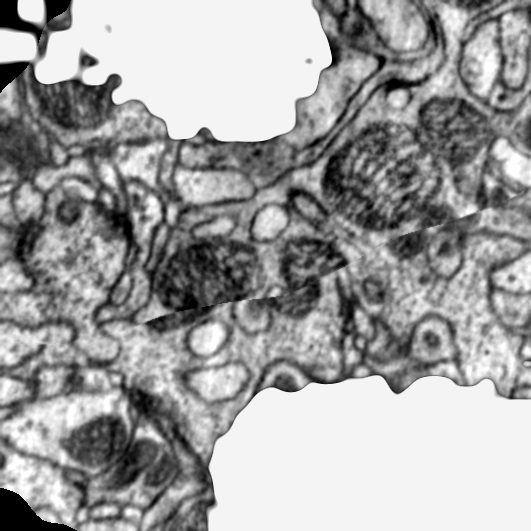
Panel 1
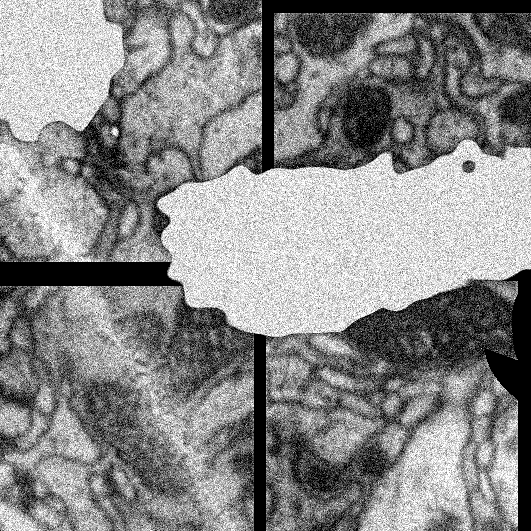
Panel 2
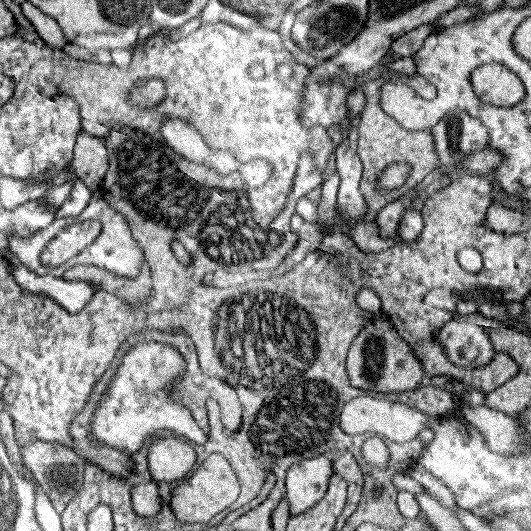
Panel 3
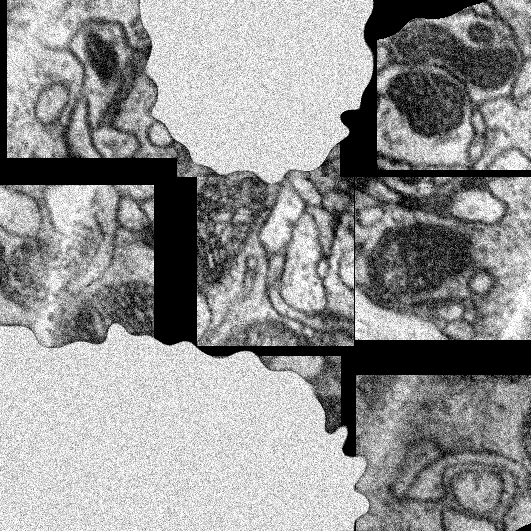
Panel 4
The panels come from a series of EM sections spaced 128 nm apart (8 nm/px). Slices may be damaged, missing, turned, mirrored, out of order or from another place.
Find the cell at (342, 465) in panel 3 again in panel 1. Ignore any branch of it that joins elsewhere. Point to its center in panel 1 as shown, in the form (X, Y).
(501, 97)

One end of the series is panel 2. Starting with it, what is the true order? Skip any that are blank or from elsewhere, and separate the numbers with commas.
2, 4, 3, 1

